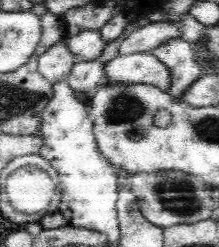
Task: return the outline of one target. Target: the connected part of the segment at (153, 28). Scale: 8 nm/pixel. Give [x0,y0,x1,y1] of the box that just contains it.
[118,22,181,56]

